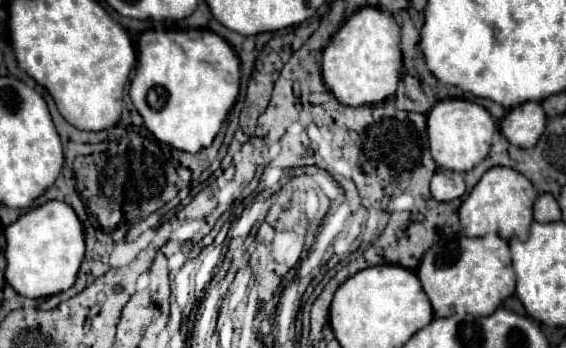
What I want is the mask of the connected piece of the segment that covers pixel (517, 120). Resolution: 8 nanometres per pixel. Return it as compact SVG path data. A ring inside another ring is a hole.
M528 101L514 107L502 121L502 135L516 147L534 147L546 127L546 113L540 103Z

